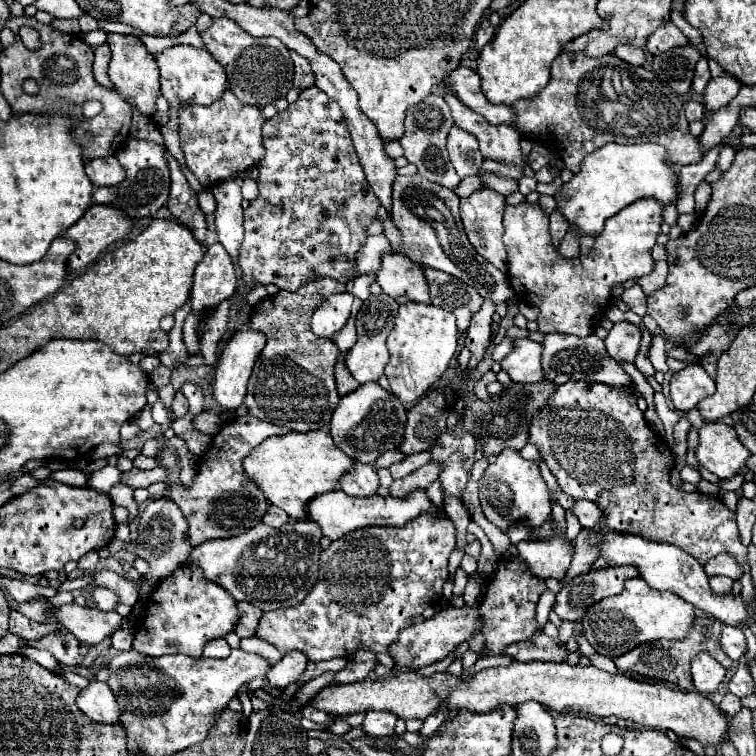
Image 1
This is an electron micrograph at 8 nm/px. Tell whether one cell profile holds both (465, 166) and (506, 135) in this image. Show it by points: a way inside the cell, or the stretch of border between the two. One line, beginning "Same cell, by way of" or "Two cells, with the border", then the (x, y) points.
Two cells, with the border (455, 125), (458, 128), (464, 129), (466, 132), (473, 134), (478, 139), (480, 152), (482, 153), (482, 156), (485, 159)

